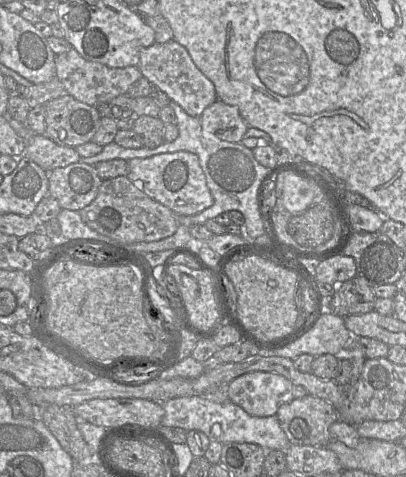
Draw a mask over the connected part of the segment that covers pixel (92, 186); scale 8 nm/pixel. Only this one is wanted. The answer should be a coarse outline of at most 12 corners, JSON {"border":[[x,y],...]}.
{"border":[[77,162],[48,172],[48,195],[80,211],[97,196],[95,166]]}

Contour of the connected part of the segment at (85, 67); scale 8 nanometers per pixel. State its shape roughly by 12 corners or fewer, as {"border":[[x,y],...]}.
{"border":[[74,48],[55,55],[67,94],[95,107],[126,94],[138,65],[108,67]]}

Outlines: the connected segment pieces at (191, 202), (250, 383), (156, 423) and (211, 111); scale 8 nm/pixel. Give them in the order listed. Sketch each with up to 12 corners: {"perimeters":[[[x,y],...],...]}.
{"perimeters":[[[196,154],[128,161],[127,177],[178,217],[214,204]],[[253,371],[227,386],[229,400],[257,417],[292,401],[284,376]],[[91,399],[73,408],[78,421],[108,430],[159,428],[161,402]],[[217,100],[202,112],[204,131],[241,142],[248,127],[238,108]]]}

